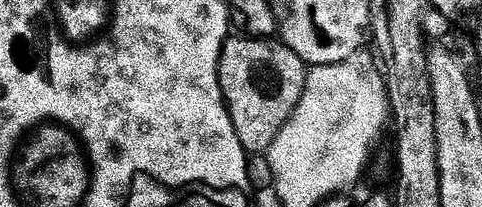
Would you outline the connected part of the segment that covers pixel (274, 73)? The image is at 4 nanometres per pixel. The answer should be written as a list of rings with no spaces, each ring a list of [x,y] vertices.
[[[231,36],[222,45],[218,79],[240,144],[247,155],[262,156],[300,104],[308,67],[281,40],[241,37]]]

